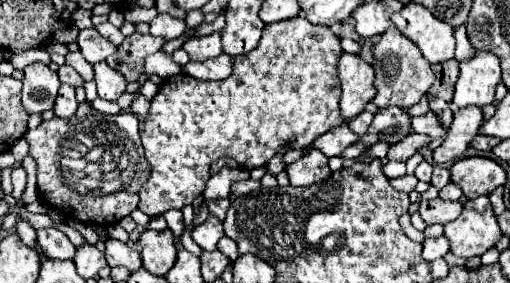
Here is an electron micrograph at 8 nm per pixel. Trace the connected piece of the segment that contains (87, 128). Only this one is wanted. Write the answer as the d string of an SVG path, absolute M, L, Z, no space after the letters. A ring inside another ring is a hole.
M84 101L84 103L78 105L78 111L70 117L70 121L54 117L50 121L42 123L38 129L26 131L24 139L30 145L30 155L38 163L38 193L40 193L40 199L48 207L58 207L70 217L74 217L78 213L80 221L84 221L88 225L104 225L104 227L112 225L114 221L120 221L122 217L130 215L130 211L136 209L138 191L140 191L140 187L144 185L144 181L148 179L148 173L150 173L148 161L142 155L144 151L142 151L142 143L140 143L140 135L138 135L138 117L136 115L132 115L132 113L102 115L88 101ZM72 153L100 153L98 177L88 175L84 171L86 165L82 167L82 171L78 171L76 167L80 167L80 163L76 165L76 161L66 159L66 155L72 155Z

